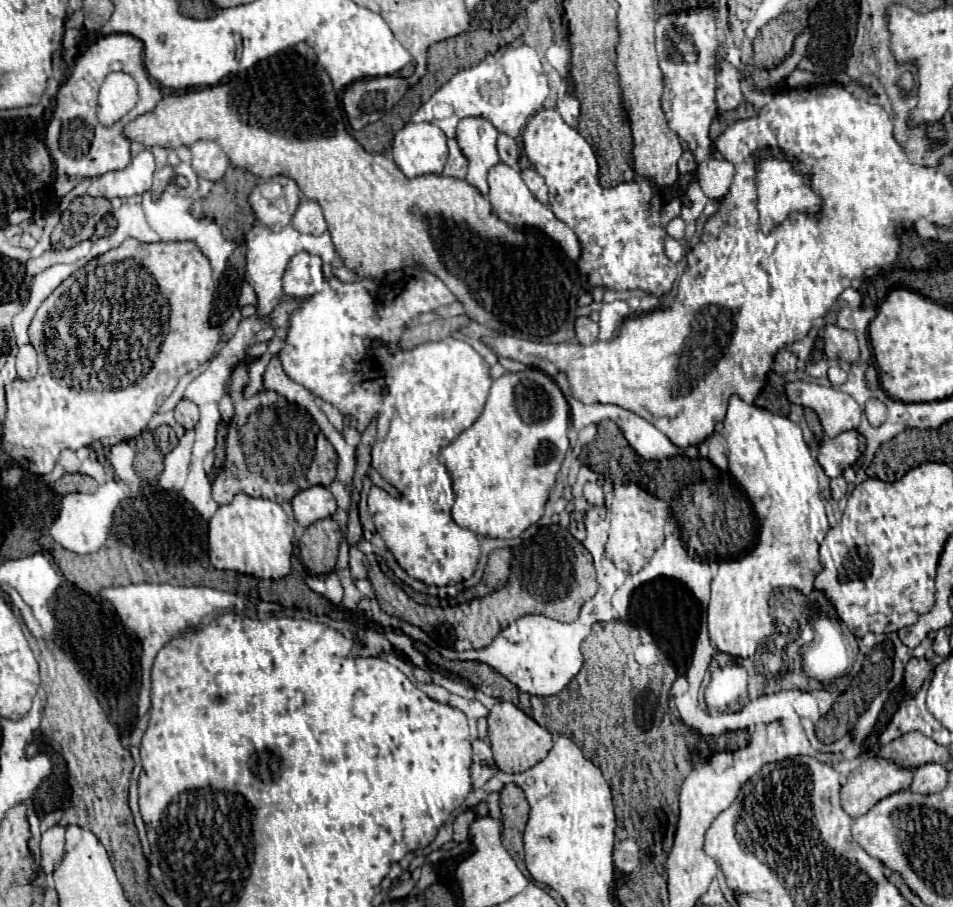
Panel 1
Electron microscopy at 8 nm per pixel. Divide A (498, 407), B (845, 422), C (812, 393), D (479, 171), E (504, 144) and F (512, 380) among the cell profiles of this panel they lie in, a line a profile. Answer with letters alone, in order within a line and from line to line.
A F
B C
D
E

